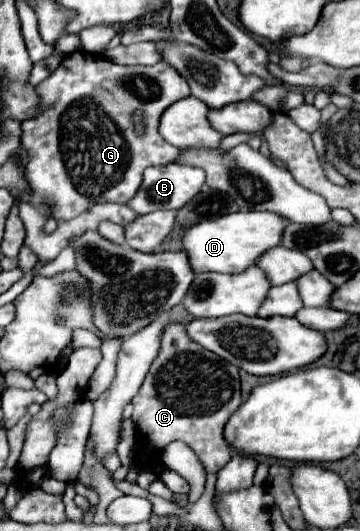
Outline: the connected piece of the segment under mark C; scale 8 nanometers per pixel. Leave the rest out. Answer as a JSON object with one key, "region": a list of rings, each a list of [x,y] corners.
{"region":[[[172,322],[162,332],[158,358],[152,362],[132,404],[132,420],[146,444],[148,462],[154,462],[158,452],[174,440],[186,442],[198,454],[206,472],[222,470],[232,458],[232,450],[224,438],[224,426],[240,406],[238,368],[200,344],[194,344],[184,324]]]}

